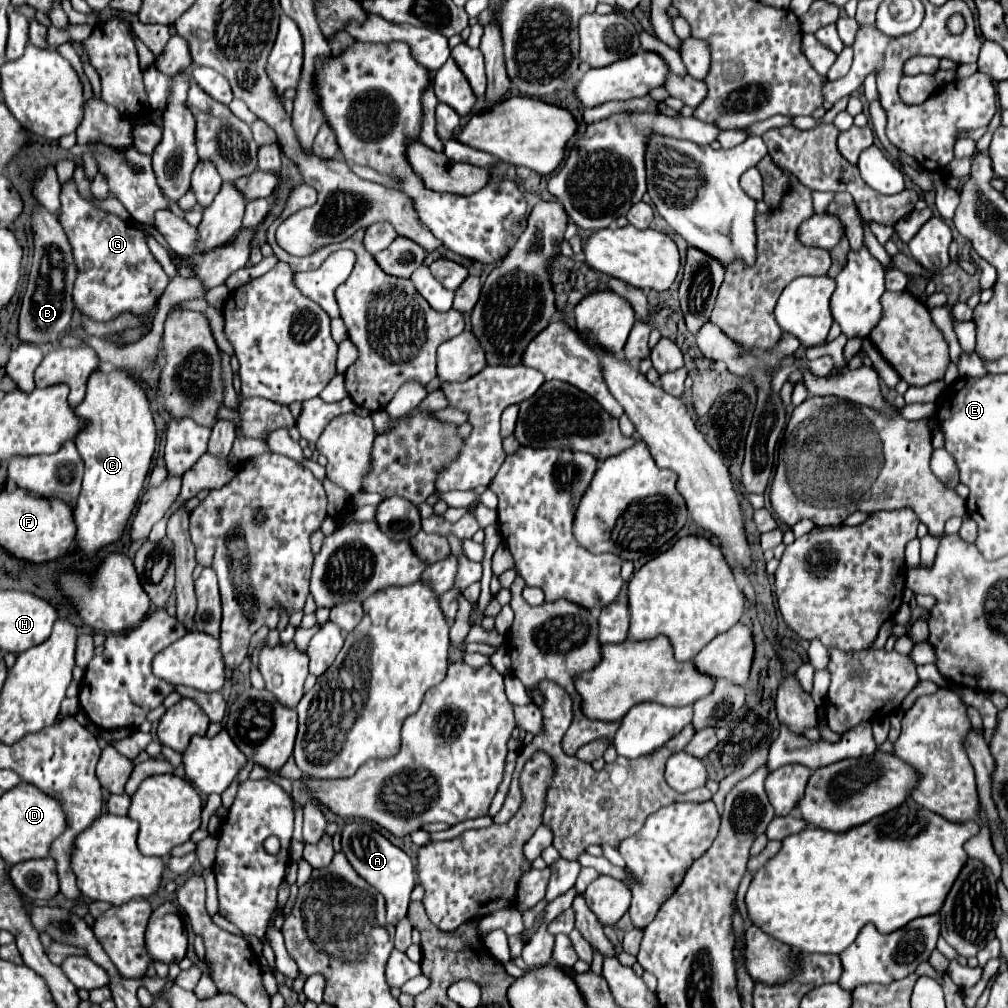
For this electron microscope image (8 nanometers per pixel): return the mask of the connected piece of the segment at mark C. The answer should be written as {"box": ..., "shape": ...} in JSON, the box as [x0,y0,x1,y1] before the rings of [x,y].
{"box":[74,368,156,554],"shape":[[[96,368],[88,380],[86,398],[82,400],[82,404],[78,404],[74,408],[74,412],[80,420],[86,422],[82,426],[82,430],[78,432],[78,436],[74,438],[76,448],[86,466],[82,492],[80,492],[78,504],[74,508],[74,520],[76,520],[76,528],[78,528],[76,542],[84,552],[92,554],[100,546],[116,542],[122,536],[124,528],[128,526],[128,520],[132,516],[132,510],[136,508],[138,496],[142,492],[142,484],[146,480],[146,474],[150,470],[150,462],[152,462],[152,456],[156,450],[156,428],[154,428],[150,402],[148,402],[144,388],[134,378],[134,374],[120,370],[120,368],[112,370],[110,374],[104,374],[100,368]]]}

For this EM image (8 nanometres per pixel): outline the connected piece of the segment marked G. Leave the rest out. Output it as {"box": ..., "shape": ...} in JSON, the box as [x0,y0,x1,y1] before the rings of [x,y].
{"box":[58,182,170,322],"shape":[[[74,182],[62,186],[60,202],[62,212],[58,220],[62,222],[70,238],[78,266],[74,302],[82,310],[82,314],[98,322],[106,322],[118,316],[122,310],[132,310],[136,314],[154,310],[170,280],[164,274],[162,264],[152,256],[146,244],[146,236],[130,222],[94,208],[78,194]]]}

